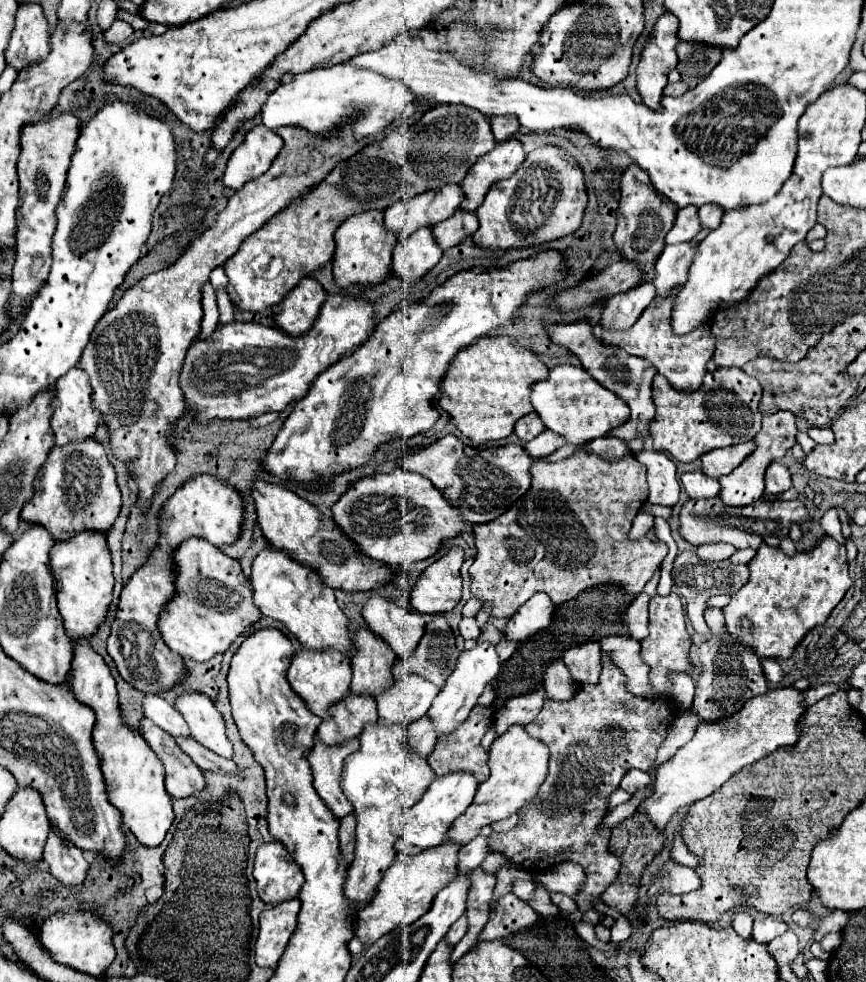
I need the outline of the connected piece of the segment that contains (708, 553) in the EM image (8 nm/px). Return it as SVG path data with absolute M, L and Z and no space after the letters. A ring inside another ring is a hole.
M713 543L713 545L701 545L697 547L697 555L703 561L721 561L721 559L729 559L737 549L733 545L727 543Z

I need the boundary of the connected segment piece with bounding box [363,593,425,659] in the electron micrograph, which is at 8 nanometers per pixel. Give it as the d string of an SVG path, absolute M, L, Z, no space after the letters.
M379 593L365 603L363 619L373 633L383 637L393 647L399 659L409 657L425 633L425 621L421 613L403 609L393 599L387 599Z

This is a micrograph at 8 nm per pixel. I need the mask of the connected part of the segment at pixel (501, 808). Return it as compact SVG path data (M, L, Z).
M513 725L507 733L499 735L489 749L491 777L479 785L473 803L453 823L447 839L455 841L459 845L465 845L479 833L481 827L491 825L501 819L507 819L513 811L519 811L527 801L531 801L537 795L539 787L543 785L543 781L549 773L547 763L549 763L549 749L545 749L545 745L541 741L531 739L523 731L521 725Z

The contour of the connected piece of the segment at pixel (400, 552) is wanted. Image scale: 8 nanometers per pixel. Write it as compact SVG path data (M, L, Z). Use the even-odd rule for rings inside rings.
M395 467L391 473L377 473L371 477L363 477L355 481L331 507L333 521L339 525L339 529L361 549L363 555L369 559L387 563L387 565L401 565L409 561L421 561L431 557L443 539L455 537L465 529L465 521L453 513L453 507L443 499L441 491L433 487L433 483L413 471L405 471L401 467Z

